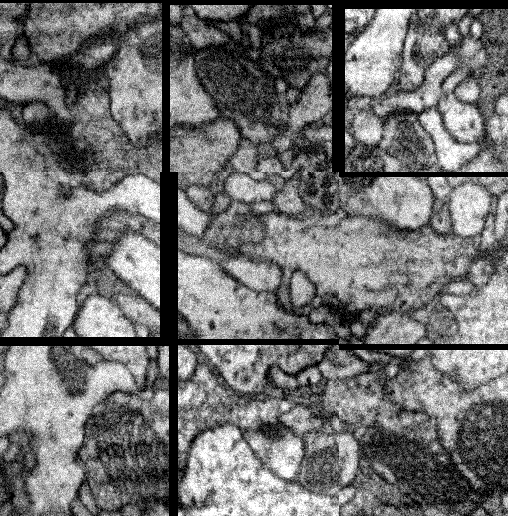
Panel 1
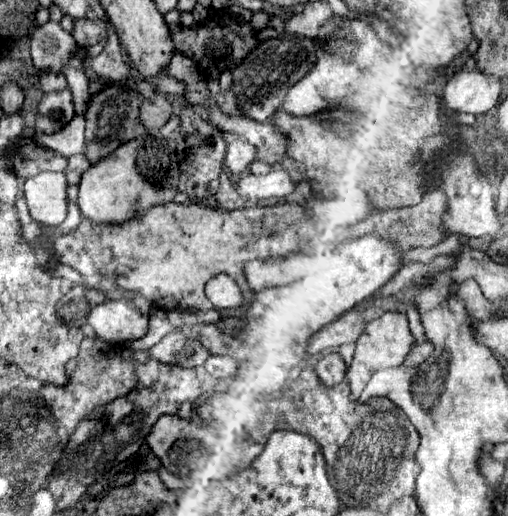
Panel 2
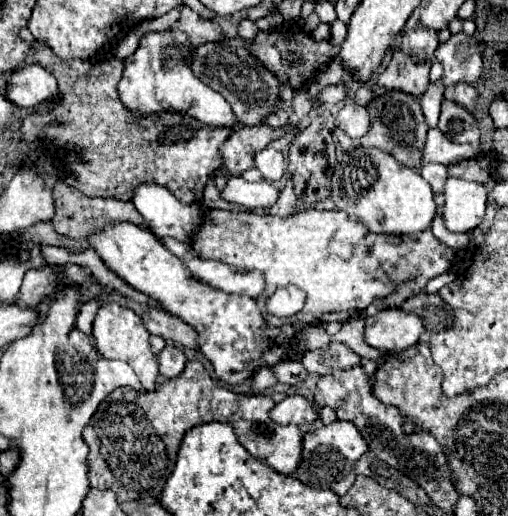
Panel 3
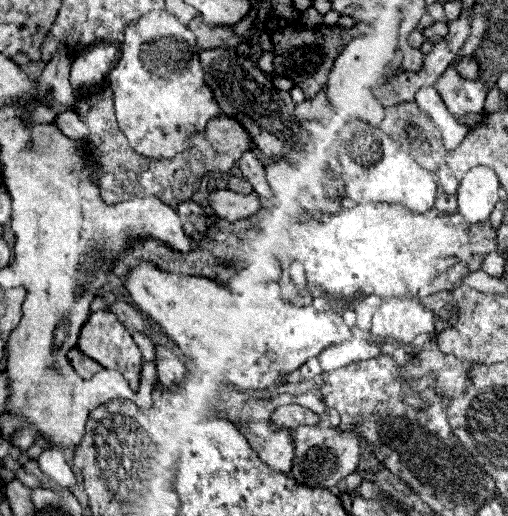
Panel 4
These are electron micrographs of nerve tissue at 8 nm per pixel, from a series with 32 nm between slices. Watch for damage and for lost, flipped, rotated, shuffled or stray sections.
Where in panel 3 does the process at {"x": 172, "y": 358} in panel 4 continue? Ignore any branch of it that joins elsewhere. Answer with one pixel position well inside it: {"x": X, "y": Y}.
{"x": 172, "y": 360}

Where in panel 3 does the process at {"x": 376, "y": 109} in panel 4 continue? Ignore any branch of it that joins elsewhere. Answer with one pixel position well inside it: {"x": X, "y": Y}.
{"x": 353, "y": 120}

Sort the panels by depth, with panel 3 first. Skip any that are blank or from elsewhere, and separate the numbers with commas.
3, 2, 1, 4

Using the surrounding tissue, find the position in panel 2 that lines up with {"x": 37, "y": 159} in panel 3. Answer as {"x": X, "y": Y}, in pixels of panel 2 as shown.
{"x": 465, "y": 167}

